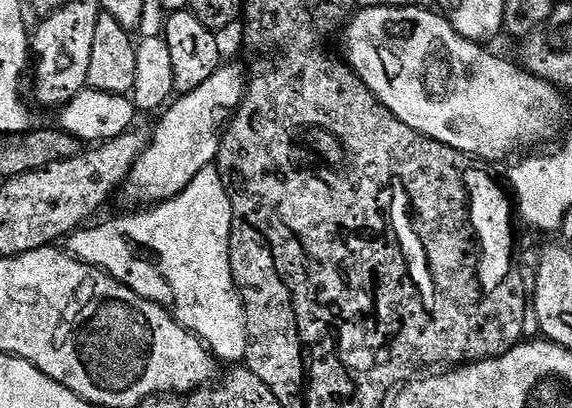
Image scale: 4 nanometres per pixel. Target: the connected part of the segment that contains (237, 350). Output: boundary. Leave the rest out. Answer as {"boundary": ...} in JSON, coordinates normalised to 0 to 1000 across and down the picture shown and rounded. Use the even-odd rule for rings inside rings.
{"boundary":[[[378,407],[355,412],[348,434],[341,434],[341,444],[334,444],[334,453],[302,488],[241,517],[247,517],[241,527],[212,527],[171,556],[150,551],[129,566],[117,586],[121,623],[196,674],[243,718],[243,728],[281,745],[297,762],[302,784],[357,836],[388,892],[420,892],[432,865],[434,806],[427,787],[427,748],[406,684],[400,637],[400,603],[411,569],[407,515]]]}

